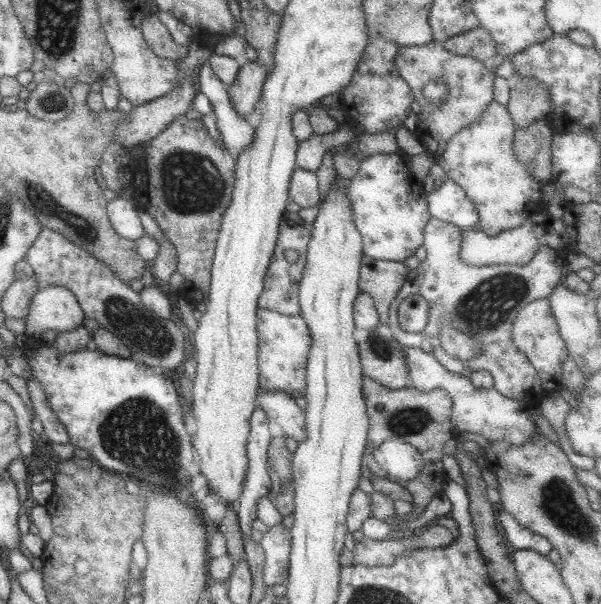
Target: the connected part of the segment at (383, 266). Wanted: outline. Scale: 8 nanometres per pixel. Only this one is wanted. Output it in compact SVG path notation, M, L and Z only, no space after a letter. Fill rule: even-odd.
M362 255L357 287L360 293L372 297L382 325L388 325L390 302L408 274L409 269L401 262L374 260Z

